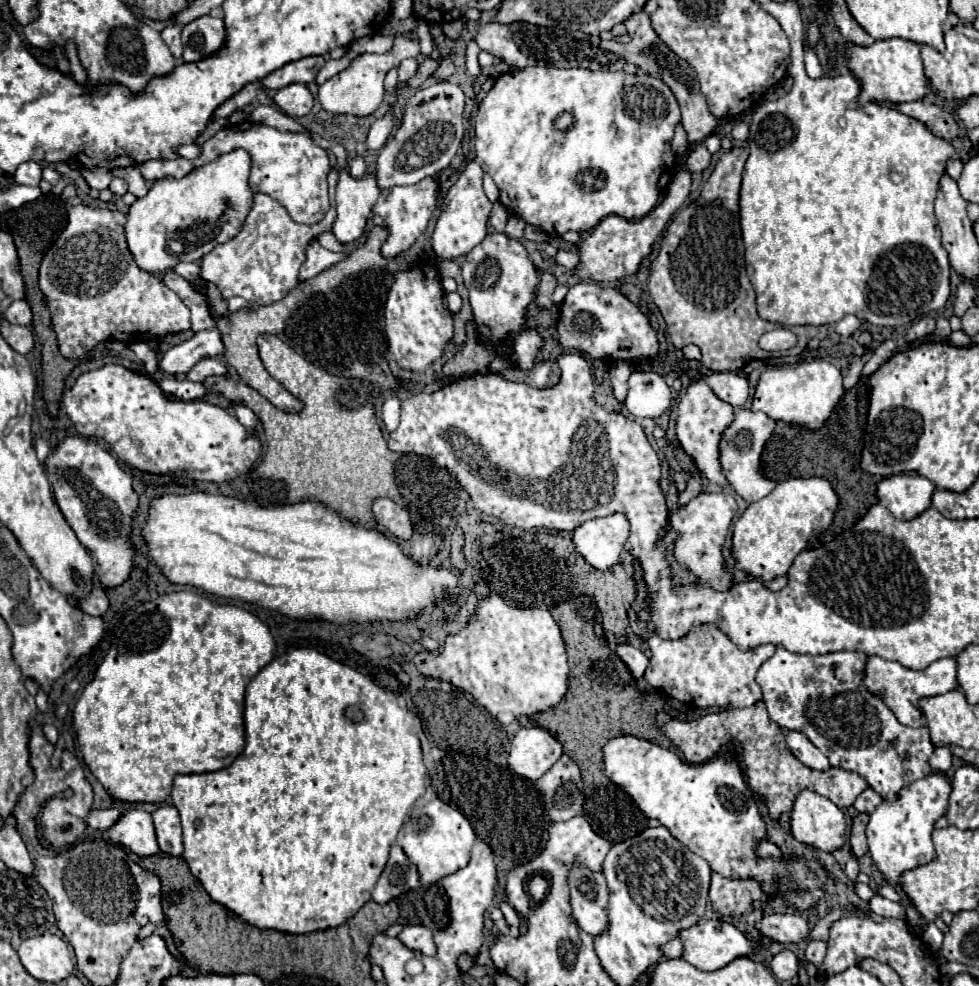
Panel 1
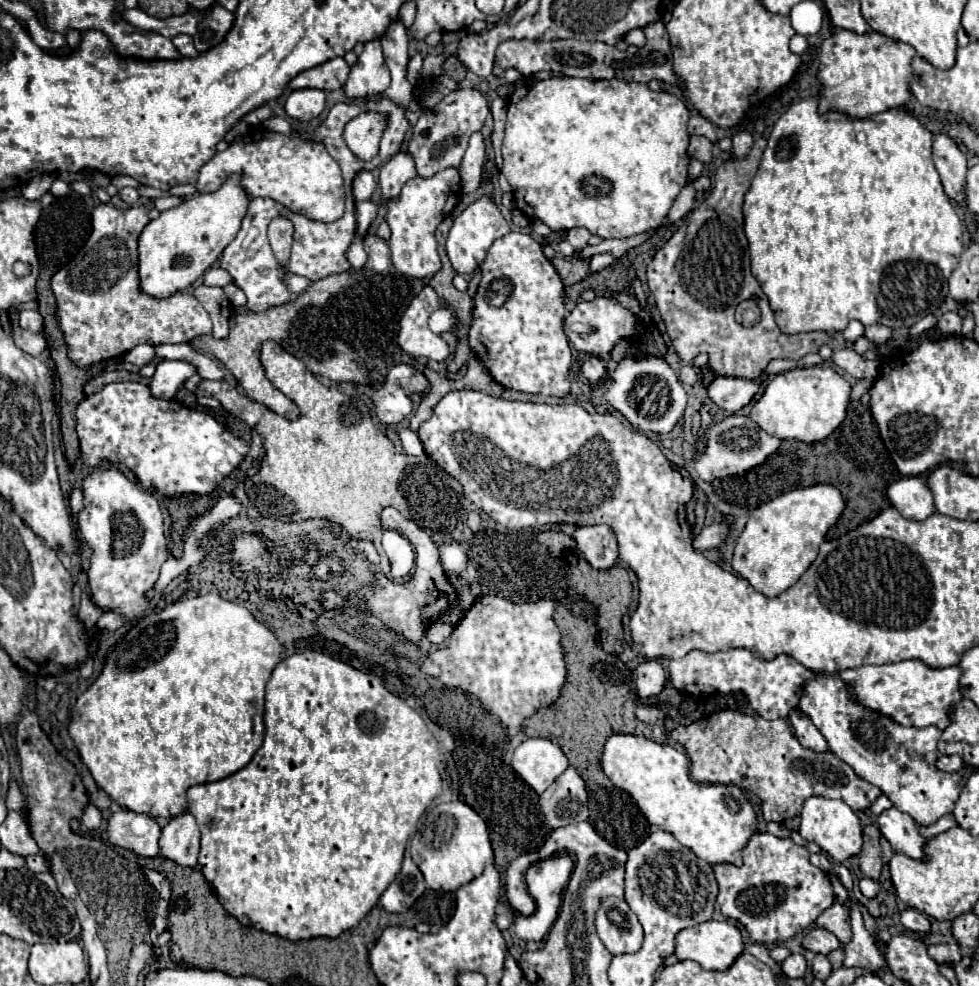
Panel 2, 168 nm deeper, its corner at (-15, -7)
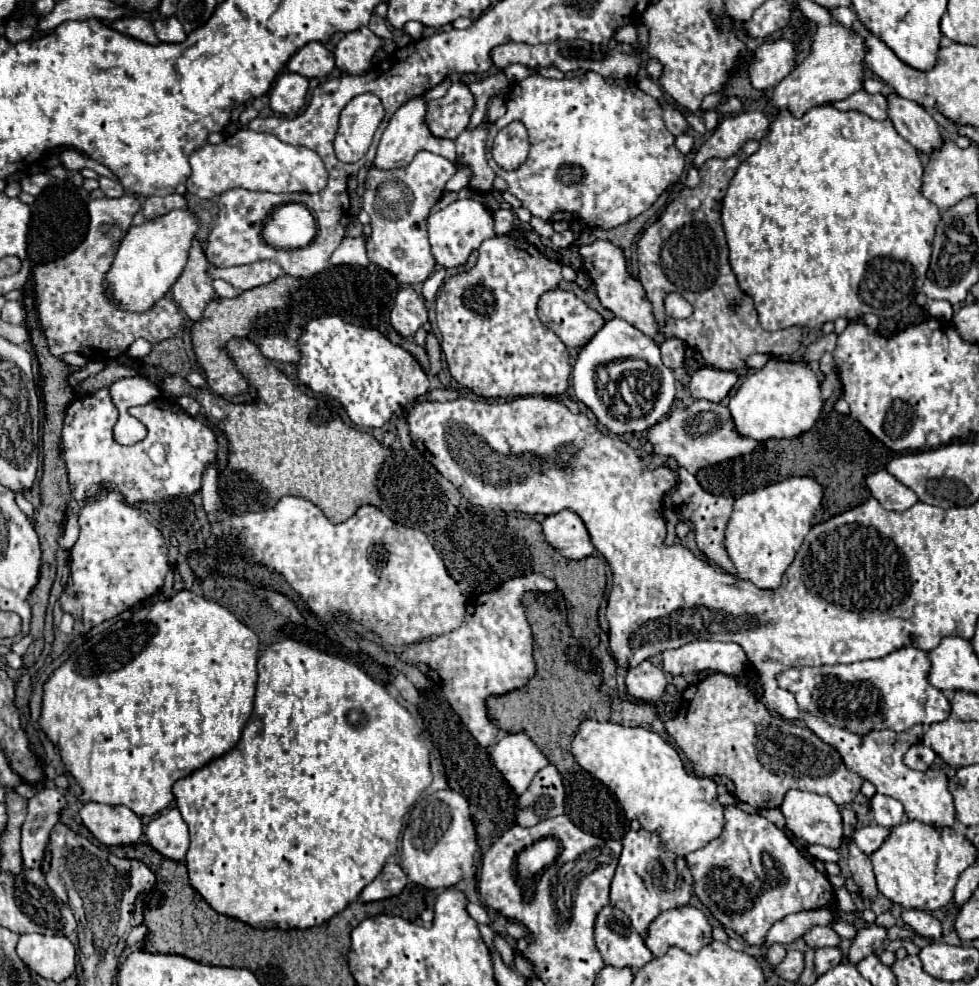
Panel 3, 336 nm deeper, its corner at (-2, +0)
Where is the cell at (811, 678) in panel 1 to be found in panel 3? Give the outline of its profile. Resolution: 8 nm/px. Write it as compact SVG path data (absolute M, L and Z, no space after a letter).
M802 712L802 720L822 742L830 744L840 752L844 764L852 772L872 782L880 794L900 800L908 820L920 820L924 824L936 824L936 826L954 824L954 804L952 804L952 794L948 792L946 770L942 766L930 766L924 772L918 772L904 764L904 754L908 752L908 748L922 742L924 736L922 724L916 724L904 732L870 730L868 734L854 734L846 728L836 728L828 724L826 720L818 718L812 712Z

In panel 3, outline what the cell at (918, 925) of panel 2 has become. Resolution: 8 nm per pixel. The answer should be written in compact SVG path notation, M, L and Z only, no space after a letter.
M914 908L902 910L900 918L902 918L914 932L918 932L920 936L926 936L926 938L932 938L932 940L940 940L940 936L942 936L942 926L940 926L940 922L938 922L934 916L930 916L928 912L924 912L924 910L914 910Z

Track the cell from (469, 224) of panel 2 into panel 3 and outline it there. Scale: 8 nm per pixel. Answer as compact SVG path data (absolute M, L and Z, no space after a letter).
M456 200L448 208L442 208L428 218L428 238L432 254L436 258L436 264L442 268L464 266L468 256L482 244L482 240L492 236L496 236L492 212L476 200Z

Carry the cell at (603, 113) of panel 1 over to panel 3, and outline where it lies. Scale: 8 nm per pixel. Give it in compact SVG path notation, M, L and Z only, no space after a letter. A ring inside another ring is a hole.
M596 72L562 80L532 74L514 84L508 96L506 114L492 124L488 132L486 158L494 174L508 182L508 192L516 196L522 206L532 212L532 216L538 216L546 222L582 220L588 226L610 230L620 224L628 224L648 210L658 196L664 194L664 190L684 172L686 158L676 148L674 136L666 130L660 104L652 96L644 94L634 82L618 82ZM514 120L520 120L528 130L530 154L516 172L506 172L492 160L490 148L494 136Z

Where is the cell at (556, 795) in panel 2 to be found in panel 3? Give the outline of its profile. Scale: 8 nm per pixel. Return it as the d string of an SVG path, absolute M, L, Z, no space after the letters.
M554 764L542 768L518 802L520 802L518 812L520 826L534 826L546 818L564 814L566 790L558 768Z

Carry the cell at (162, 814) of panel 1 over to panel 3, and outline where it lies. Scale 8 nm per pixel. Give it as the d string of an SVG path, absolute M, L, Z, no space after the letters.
M168 808L146 826L146 842L170 860L184 860L188 852L188 828L178 808Z

